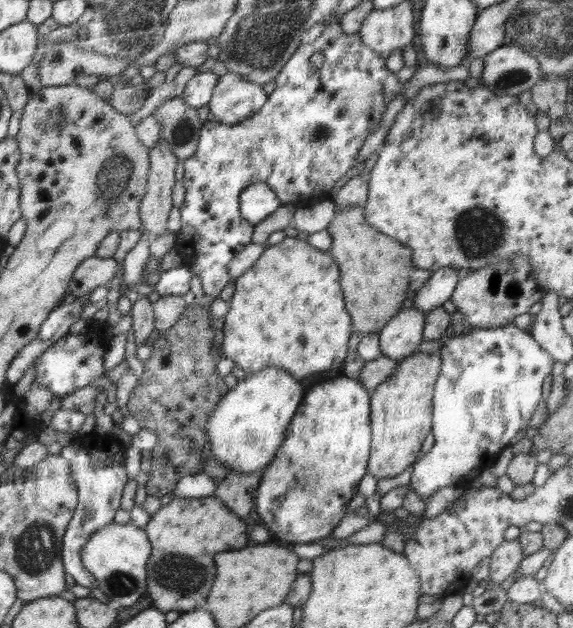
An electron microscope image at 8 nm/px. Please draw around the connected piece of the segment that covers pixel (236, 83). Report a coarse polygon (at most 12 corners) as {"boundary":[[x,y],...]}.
{"boundary":[[228,72],[208,105],[235,125],[261,110],[263,85]]}

